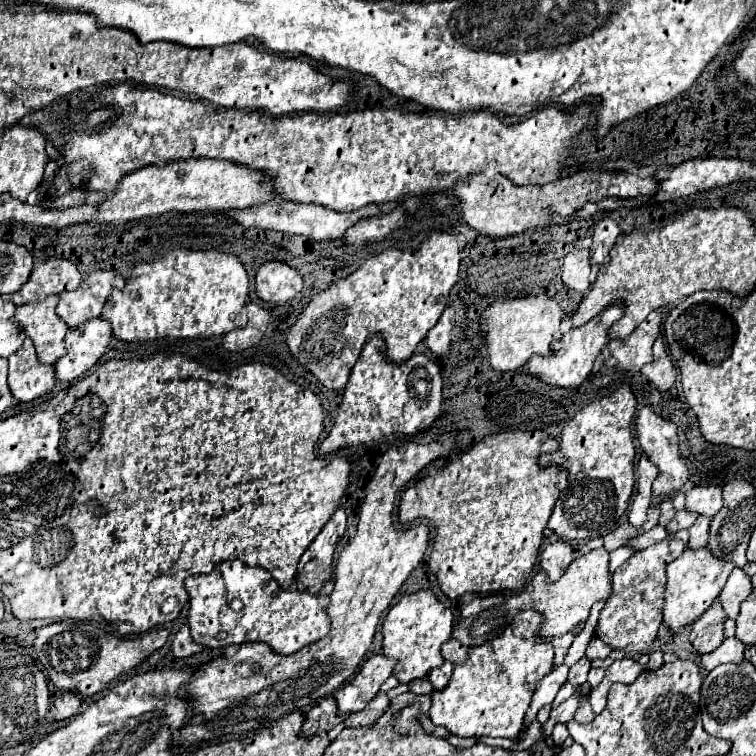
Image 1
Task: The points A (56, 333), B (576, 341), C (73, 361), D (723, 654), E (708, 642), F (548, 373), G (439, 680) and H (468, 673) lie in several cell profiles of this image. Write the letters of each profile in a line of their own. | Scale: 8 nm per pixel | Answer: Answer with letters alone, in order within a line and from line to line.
A
B F
C
D
E
G
H

